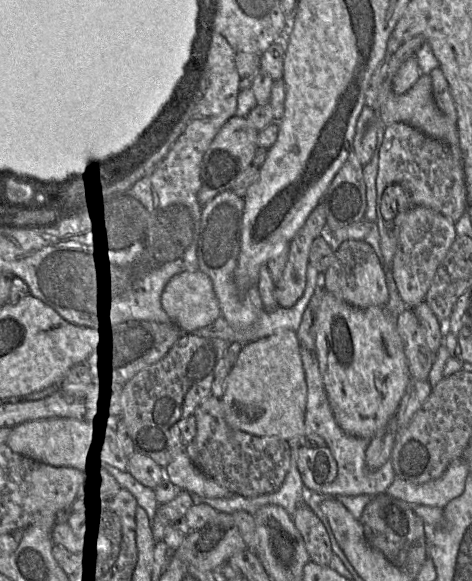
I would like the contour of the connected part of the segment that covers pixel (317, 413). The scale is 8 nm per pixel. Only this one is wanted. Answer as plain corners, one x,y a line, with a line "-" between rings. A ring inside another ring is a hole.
300,347
300,353
307,385
306,413
304,420
305,435
316,433
321,436
337,462
336,478
332,483
324,486
319,493
346,496
374,496
385,493
395,477
392,461
389,459
383,466
376,470
368,469
365,463
365,451
371,439
350,435
339,427
329,405
315,354
305,347

